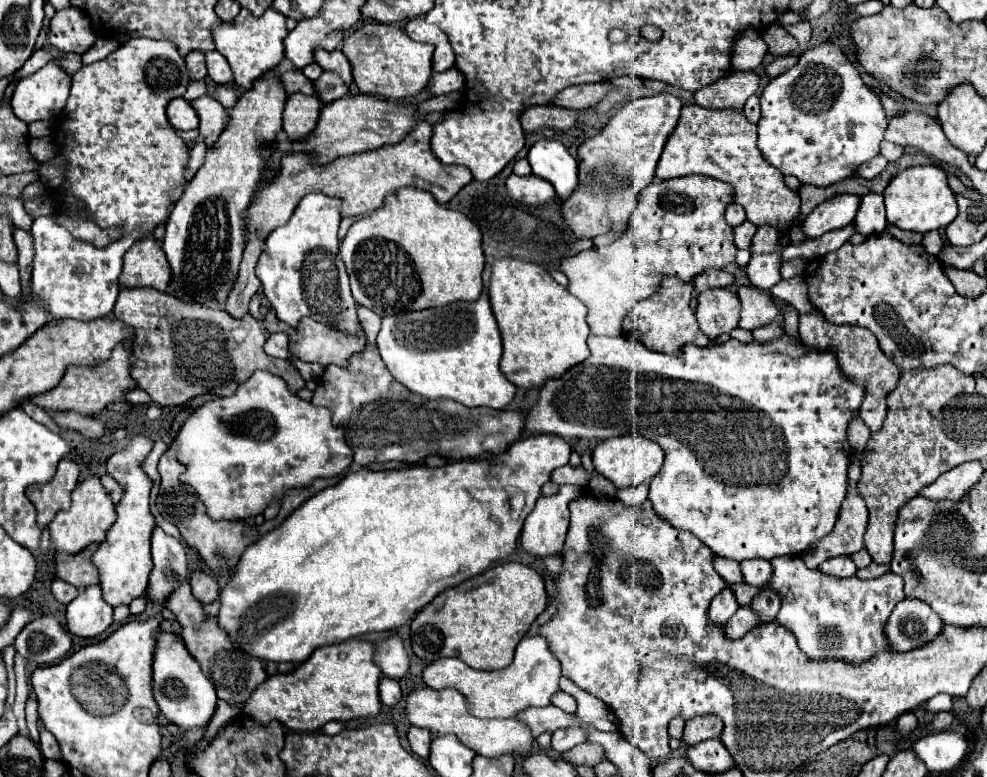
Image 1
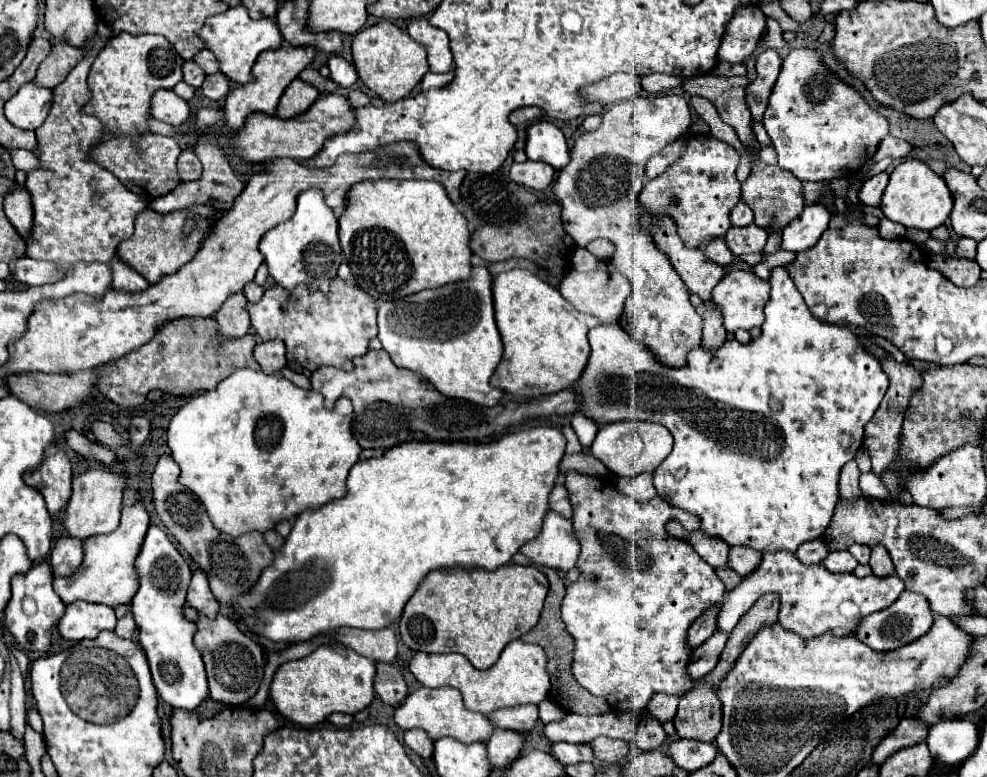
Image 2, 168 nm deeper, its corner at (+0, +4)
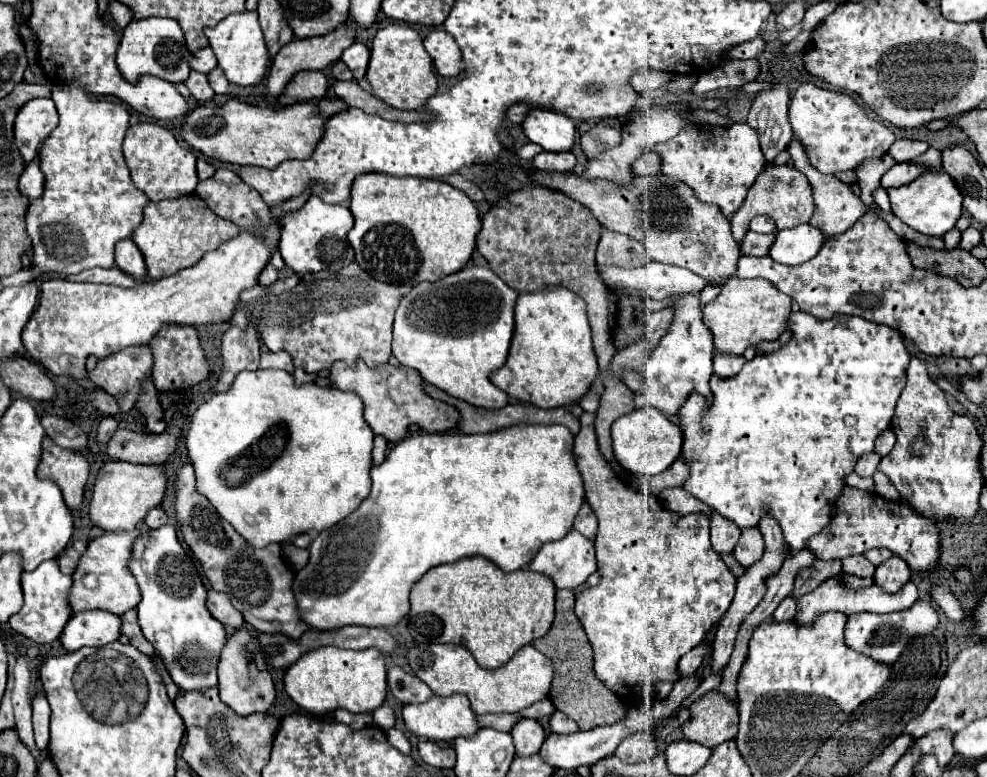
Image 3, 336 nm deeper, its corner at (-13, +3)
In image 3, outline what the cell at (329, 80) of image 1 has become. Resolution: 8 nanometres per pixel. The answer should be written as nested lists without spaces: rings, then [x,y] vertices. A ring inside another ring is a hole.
[[[354,43],[342,53],[342,61],[352,69],[354,79],[362,79],[366,75],[368,59],[370,59],[370,51],[362,43]]]

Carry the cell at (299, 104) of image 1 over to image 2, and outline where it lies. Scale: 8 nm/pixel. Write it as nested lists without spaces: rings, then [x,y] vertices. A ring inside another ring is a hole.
[[[297,78],[283,92],[281,102],[277,106],[277,116],[281,120],[289,120],[289,118],[301,116],[301,114],[307,112],[307,108],[311,108],[311,104],[317,98],[319,98],[319,92],[311,84],[307,84],[307,82]]]

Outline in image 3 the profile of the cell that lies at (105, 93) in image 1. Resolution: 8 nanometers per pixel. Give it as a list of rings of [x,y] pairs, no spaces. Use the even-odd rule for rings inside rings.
[[[148,17],[148,19],[130,21],[122,29],[122,41],[120,41],[120,47],[116,53],[116,65],[130,83],[134,83],[144,73],[156,75],[170,83],[182,83],[190,73],[190,67],[188,67],[190,57],[192,57],[192,53],[186,47],[184,33],[174,19]]]

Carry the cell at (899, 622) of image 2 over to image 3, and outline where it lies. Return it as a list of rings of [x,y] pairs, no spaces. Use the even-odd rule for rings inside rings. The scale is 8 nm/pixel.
[[[916,601],[910,609],[888,613],[888,615],[876,615],[876,613],[856,613],[850,615],[844,629],[846,645],[878,663],[892,665],[902,651],[908,647],[908,641],[912,637],[924,637],[930,631],[934,631],[938,625],[938,615],[934,607],[928,601]]]

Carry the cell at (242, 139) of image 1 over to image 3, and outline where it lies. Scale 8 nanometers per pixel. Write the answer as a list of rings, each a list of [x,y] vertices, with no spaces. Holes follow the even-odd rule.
[[[342,23],[334,29],[334,33],[326,33],[320,37],[306,37],[306,39],[294,39],[288,45],[284,45],[280,49],[280,53],[274,57],[270,75],[266,79],[266,91],[268,91],[268,99],[276,99],[278,93],[284,89],[284,83],[288,83],[292,79],[292,73],[298,73],[300,69],[312,69],[312,71],[322,71],[324,67],[328,67],[330,63],[338,61],[342,51],[348,49],[354,43],[356,37],[356,27],[350,23]]]

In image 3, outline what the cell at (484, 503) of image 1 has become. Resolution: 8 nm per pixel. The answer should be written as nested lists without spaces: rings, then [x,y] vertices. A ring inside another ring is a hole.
[[[518,423],[510,425],[504,429],[498,429],[494,433],[411,433],[396,447],[388,453],[388,459],[384,459],[382,465],[372,467],[372,493],[362,501],[362,505],[350,513],[346,519],[336,523],[332,529],[322,531],[310,545],[310,561],[308,565],[296,573],[294,579],[294,597],[300,607],[302,619],[320,631],[330,631],[330,629],[340,629],[346,625],[364,625],[364,627],[392,627],[396,625],[402,617],[408,615],[408,593],[416,579],[420,579],[428,569],[442,565],[442,563],[454,563],[462,557],[470,555],[484,555],[492,563],[496,563],[502,571],[518,571],[526,569],[530,561],[536,557],[540,547],[548,541],[558,541],[564,537],[574,523],[574,517],[584,503],[584,483],[580,477],[580,471],[574,461],[574,435],[570,433],[568,427],[564,425],[532,425],[532,423]]]

